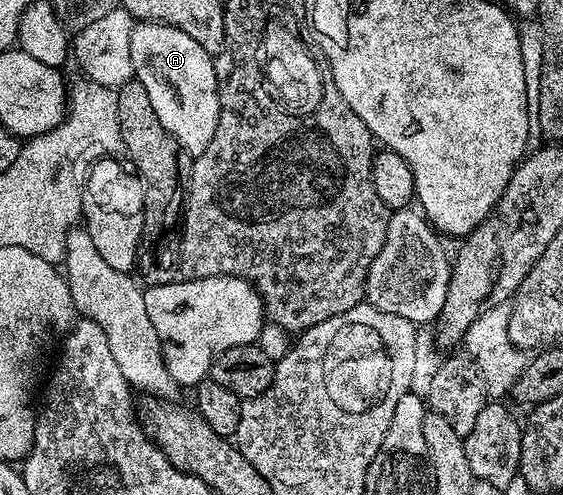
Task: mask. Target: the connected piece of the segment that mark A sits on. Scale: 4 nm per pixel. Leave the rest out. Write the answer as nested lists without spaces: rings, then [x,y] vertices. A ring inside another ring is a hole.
[[[138,21],[132,29],[132,69],[134,79],[144,85],[144,93],[148,93],[148,101],[152,101],[160,125],[176,137],[187,156],[202,155],[218,124],[214,56],[200,49],[200,45],[180,29],[166,23]]]

